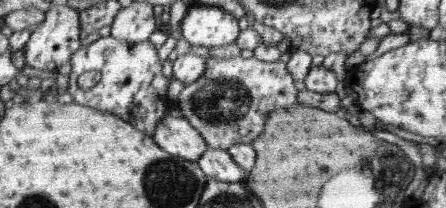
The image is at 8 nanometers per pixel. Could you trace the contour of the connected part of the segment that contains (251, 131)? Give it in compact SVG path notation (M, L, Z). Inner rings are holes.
M255 56L207 58L203 75L191 85L184 84L173 105L199 130L209 148L225 150L233 144L251 143L263 131L269 113L276 107L301 105L297 91L285 61L261 61Z

